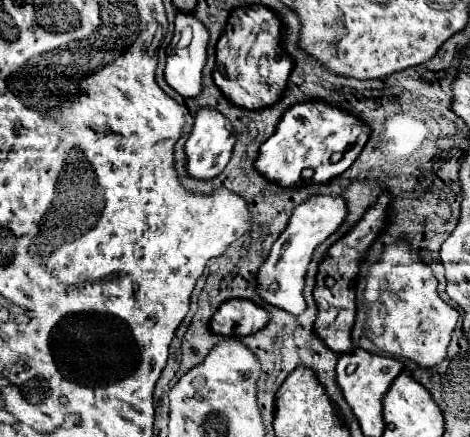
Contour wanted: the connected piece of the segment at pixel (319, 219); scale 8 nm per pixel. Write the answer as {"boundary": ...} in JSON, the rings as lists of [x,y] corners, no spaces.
{"boundary":[[[313,196],[293,210],[287,228],[275,240],[271,252],[267,254],[265,262],[257,272],[257,294],[263,298],[263,302],[281,308],[293,316],[299,316],[305,310],[303,284],[307,266],[311,262],[311,254],[327,236],[331,236],[341,226],[345,216],[347,216],[345,200],[331,196]]]}

